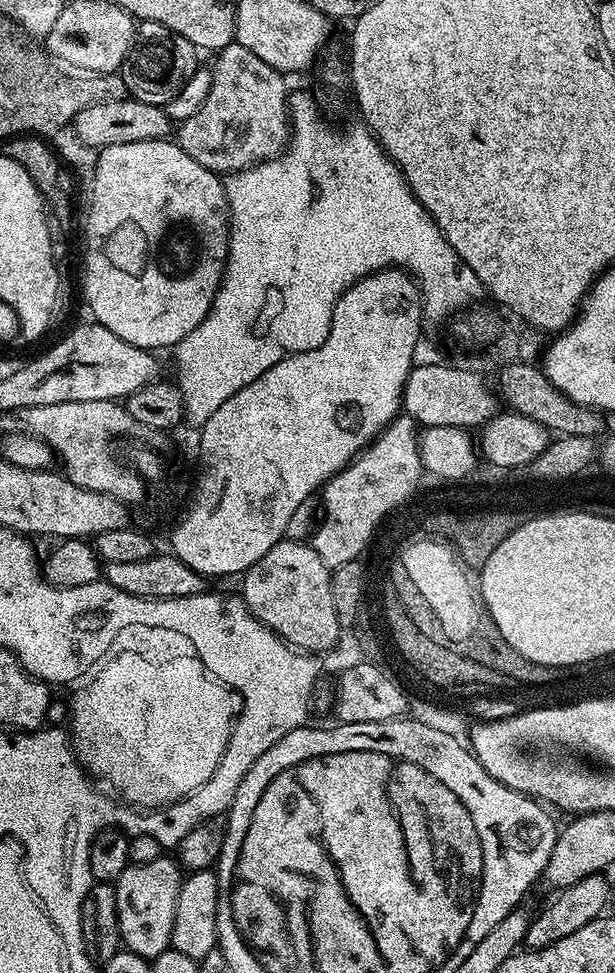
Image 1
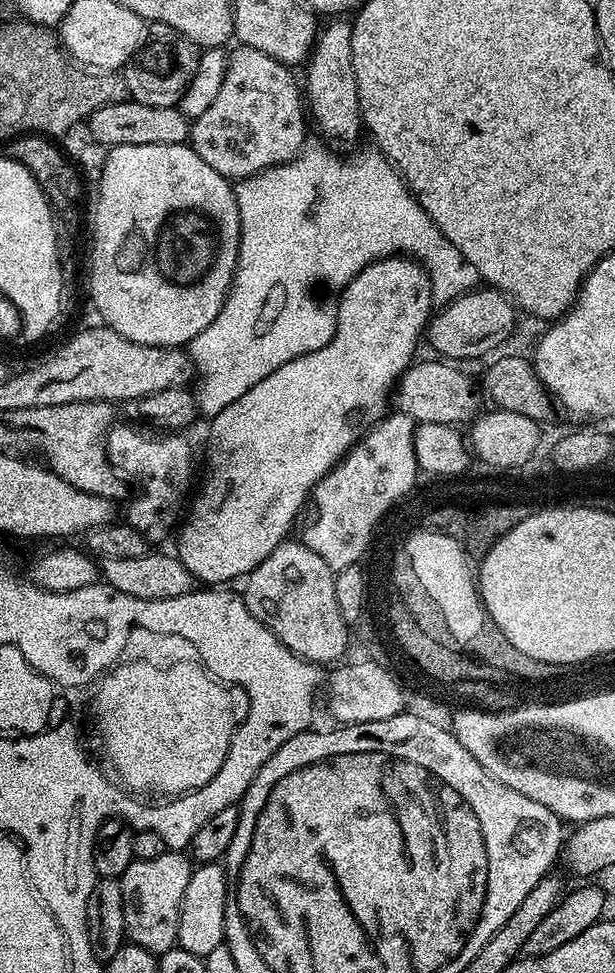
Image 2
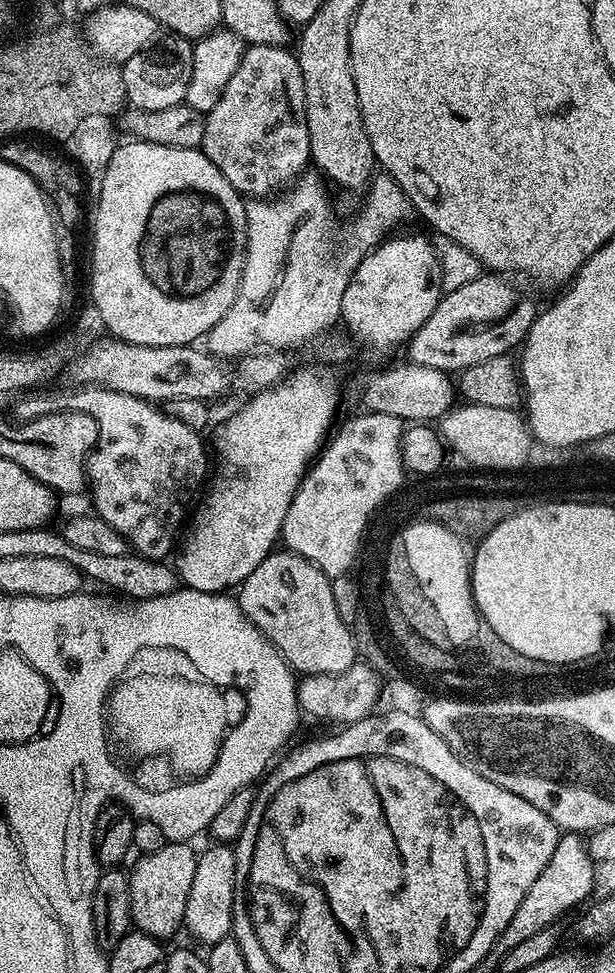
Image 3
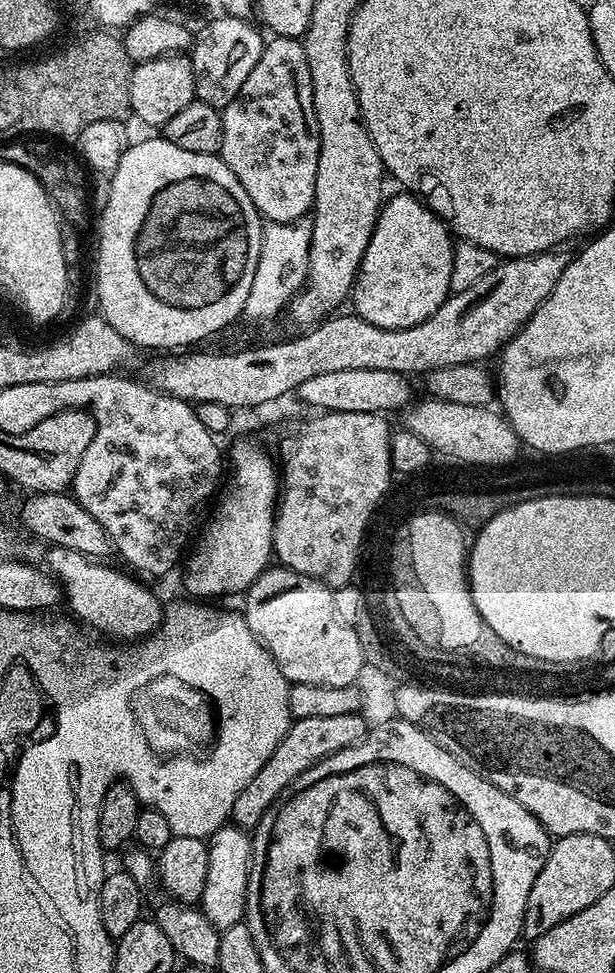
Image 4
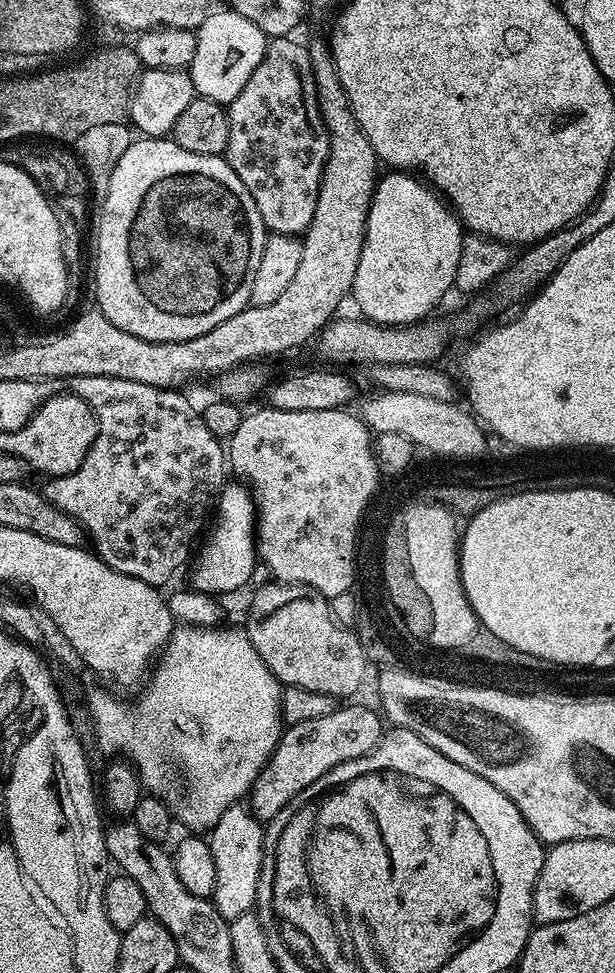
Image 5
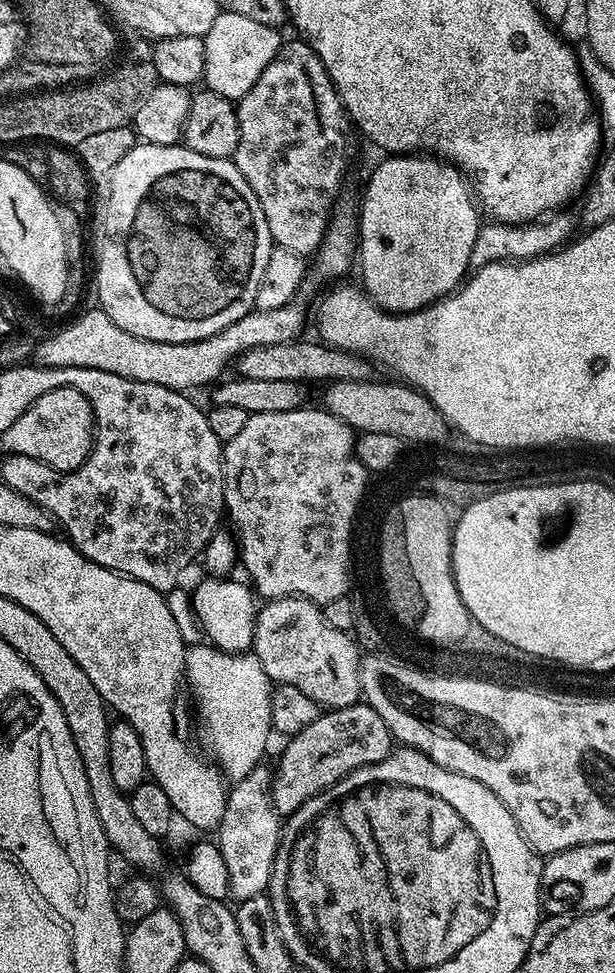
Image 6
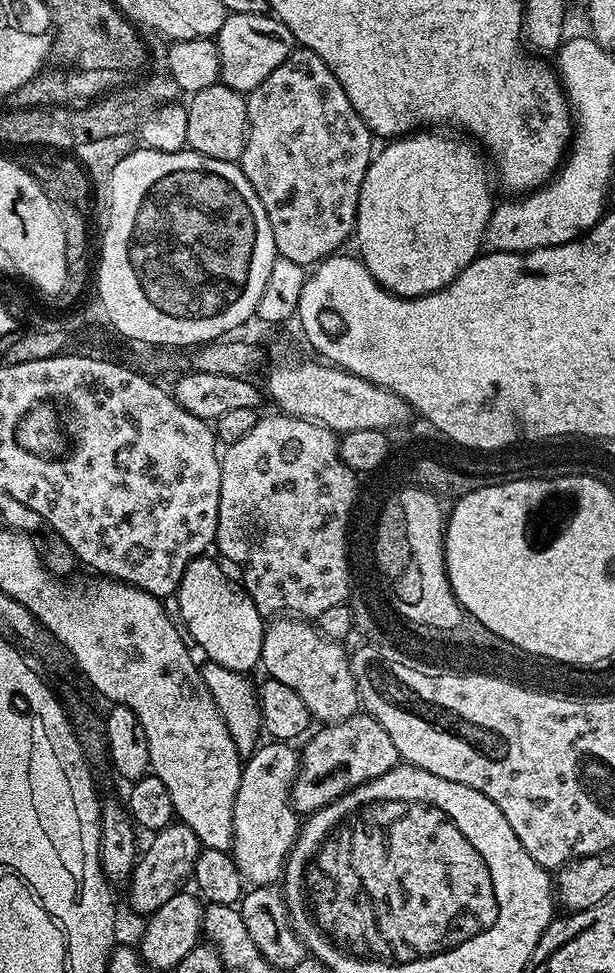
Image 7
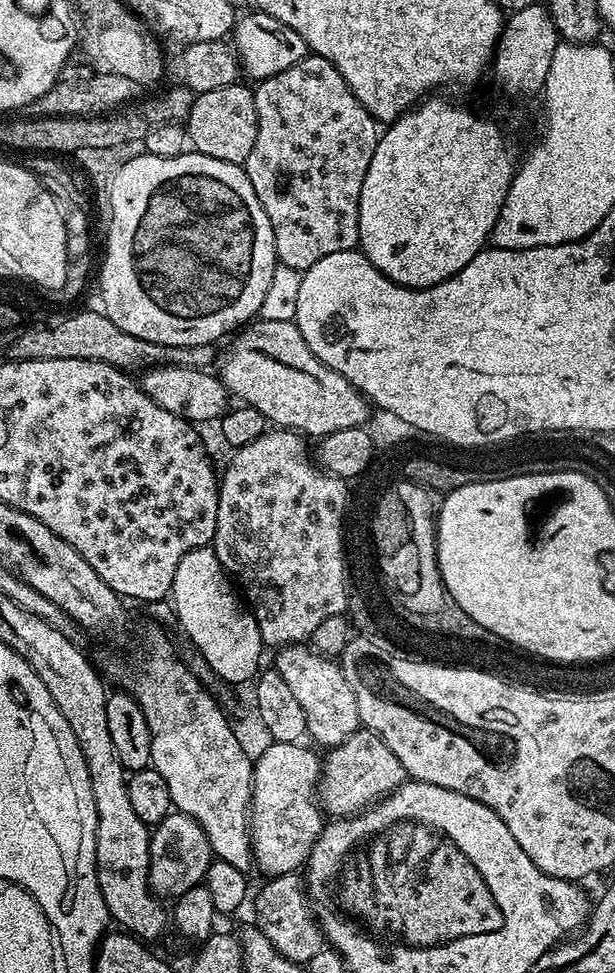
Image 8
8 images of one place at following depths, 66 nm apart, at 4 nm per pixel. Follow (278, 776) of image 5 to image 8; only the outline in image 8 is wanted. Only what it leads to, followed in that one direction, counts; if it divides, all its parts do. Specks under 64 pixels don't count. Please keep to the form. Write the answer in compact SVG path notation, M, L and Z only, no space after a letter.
M358 730L350 734L346 742L327 749L326 755L320 769L318 800L327 811L329 808L333 812L333 817L347 818L359 813L405 783L406 773L402 762L394 758L386 742L382 742L382 738L373 732Z

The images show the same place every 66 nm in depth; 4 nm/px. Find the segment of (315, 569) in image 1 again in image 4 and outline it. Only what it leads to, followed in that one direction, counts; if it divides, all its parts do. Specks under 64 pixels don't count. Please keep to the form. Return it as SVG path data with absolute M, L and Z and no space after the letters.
M269 566L260 577L248 588L243 597L244 621L250 626L252 633L260 640L260 645L269 652L289 685L313 684L314 686L346 686L353 687L361 679L360 671L365 671L362 646L358 635L352 628L342 626L338 618L334 618L333 589L327 588L320 580L310 578L306 574L298 574L283 566Z

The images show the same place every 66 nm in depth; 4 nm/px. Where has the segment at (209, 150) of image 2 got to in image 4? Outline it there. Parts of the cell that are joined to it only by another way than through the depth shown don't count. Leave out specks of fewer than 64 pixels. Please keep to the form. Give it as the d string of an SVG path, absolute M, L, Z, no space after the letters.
M277 36L265 43L263 54L242 82L236 96L220 112L220 122L219 158L230 166L234 178L242 182L242 190L250 194L250 202L254 202L261 217L273 224L294 224L311 213L320 139L314 118L310 66L306 66L306 50L299 39Z

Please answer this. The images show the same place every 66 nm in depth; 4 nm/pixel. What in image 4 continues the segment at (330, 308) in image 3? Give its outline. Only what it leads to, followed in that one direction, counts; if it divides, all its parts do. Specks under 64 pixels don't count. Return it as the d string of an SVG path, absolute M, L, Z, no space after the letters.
M307 223L263 225L260 239L258 266L254 270L254 280L250 282L250 294L246 298L244 316L252 320L272 320L283 313L291 304L293 296L304 287L308 274L308 243L312 229Z

